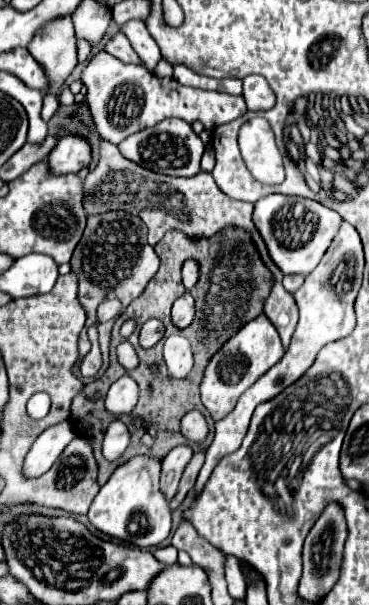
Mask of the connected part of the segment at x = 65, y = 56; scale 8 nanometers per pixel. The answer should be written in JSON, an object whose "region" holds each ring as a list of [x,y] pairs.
{"region":[[[63,16],[63,20],[51,20],[51,24],[39,28],[39,34],[31,38],[27,50],[35,60],[39,60],[51,80],[47,92],[57,94],[77,64],[77,40],[71,16]]]}

